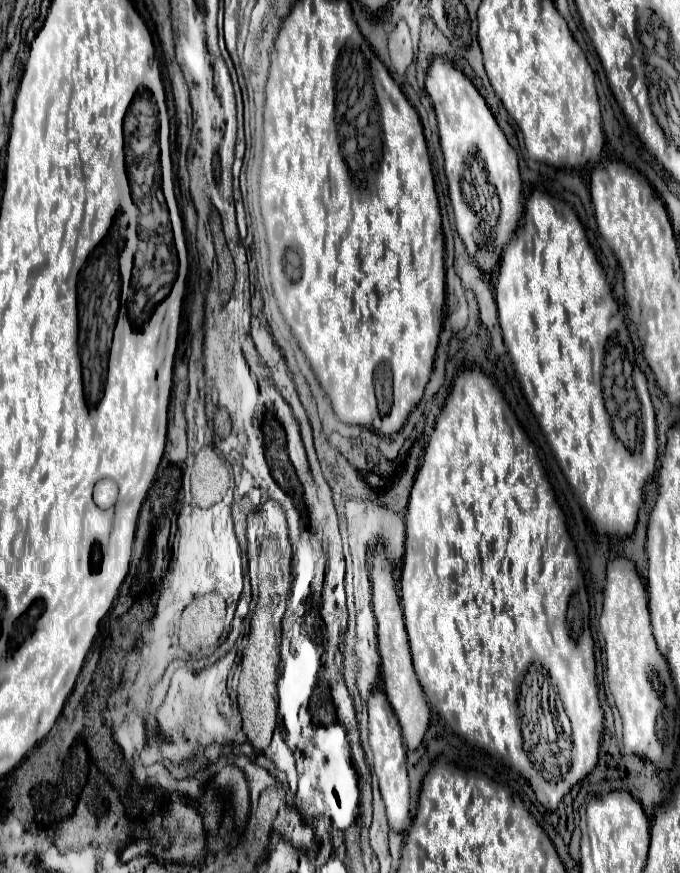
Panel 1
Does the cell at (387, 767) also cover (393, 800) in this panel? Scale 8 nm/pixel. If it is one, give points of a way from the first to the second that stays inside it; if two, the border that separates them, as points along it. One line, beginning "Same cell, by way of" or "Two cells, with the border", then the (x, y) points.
Same cell, by way of (391, 784)

